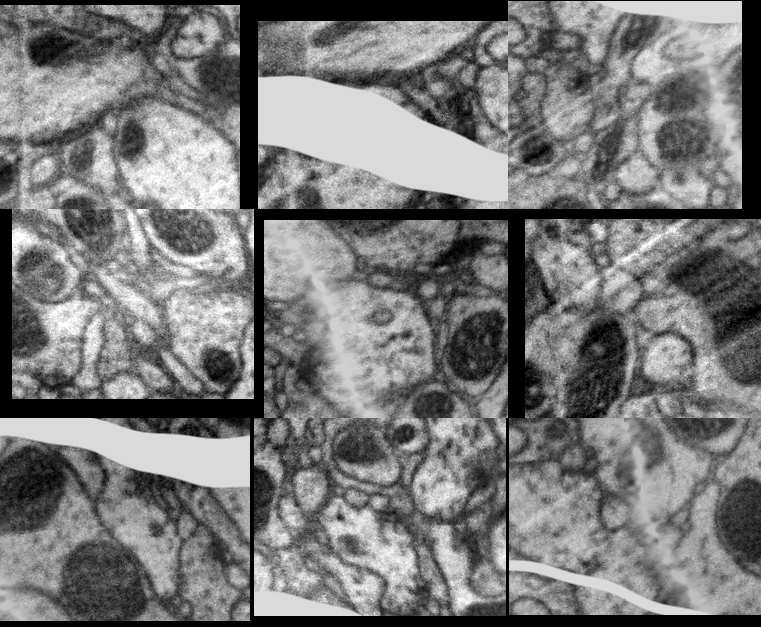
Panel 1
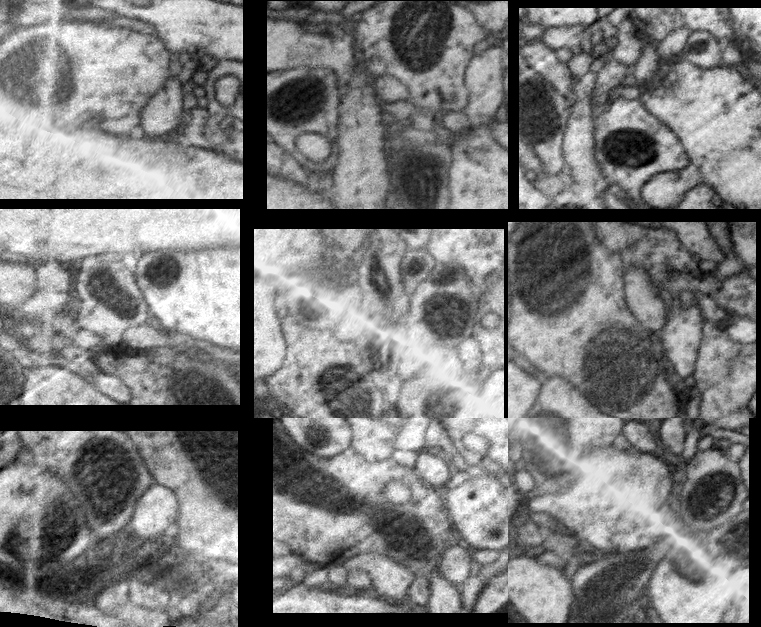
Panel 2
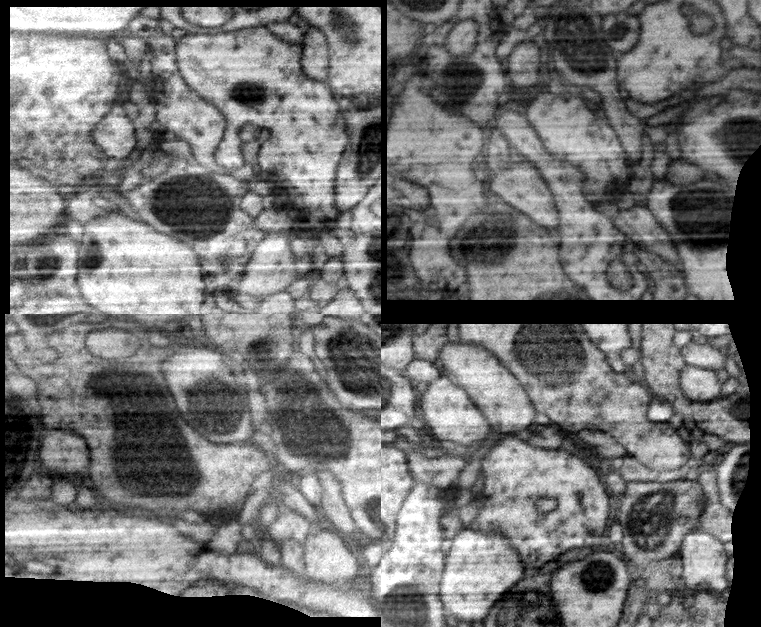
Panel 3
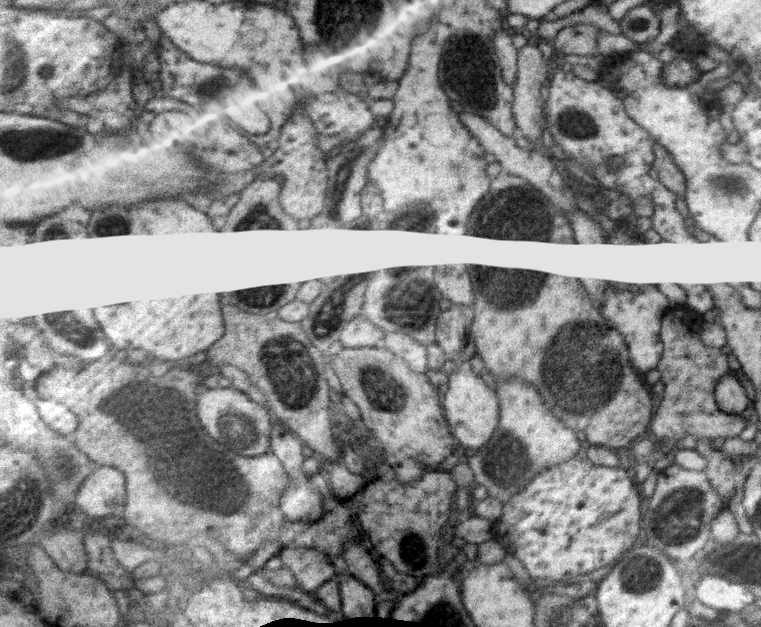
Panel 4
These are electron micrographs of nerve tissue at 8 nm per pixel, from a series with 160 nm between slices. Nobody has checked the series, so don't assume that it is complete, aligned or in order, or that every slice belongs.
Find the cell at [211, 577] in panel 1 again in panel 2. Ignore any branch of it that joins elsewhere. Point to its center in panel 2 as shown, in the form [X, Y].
[728, 373]

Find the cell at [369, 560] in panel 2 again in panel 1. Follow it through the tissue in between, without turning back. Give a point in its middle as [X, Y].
[128, 388]

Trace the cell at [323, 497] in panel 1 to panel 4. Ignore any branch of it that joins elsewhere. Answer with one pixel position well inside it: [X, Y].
[534, 68]

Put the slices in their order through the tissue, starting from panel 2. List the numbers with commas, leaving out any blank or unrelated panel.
2, 4, 1, 3

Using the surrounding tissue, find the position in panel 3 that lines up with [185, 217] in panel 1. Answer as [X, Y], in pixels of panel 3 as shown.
[366, 359]

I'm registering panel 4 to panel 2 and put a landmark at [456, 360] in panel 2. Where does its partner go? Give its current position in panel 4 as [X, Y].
[414, 355]

